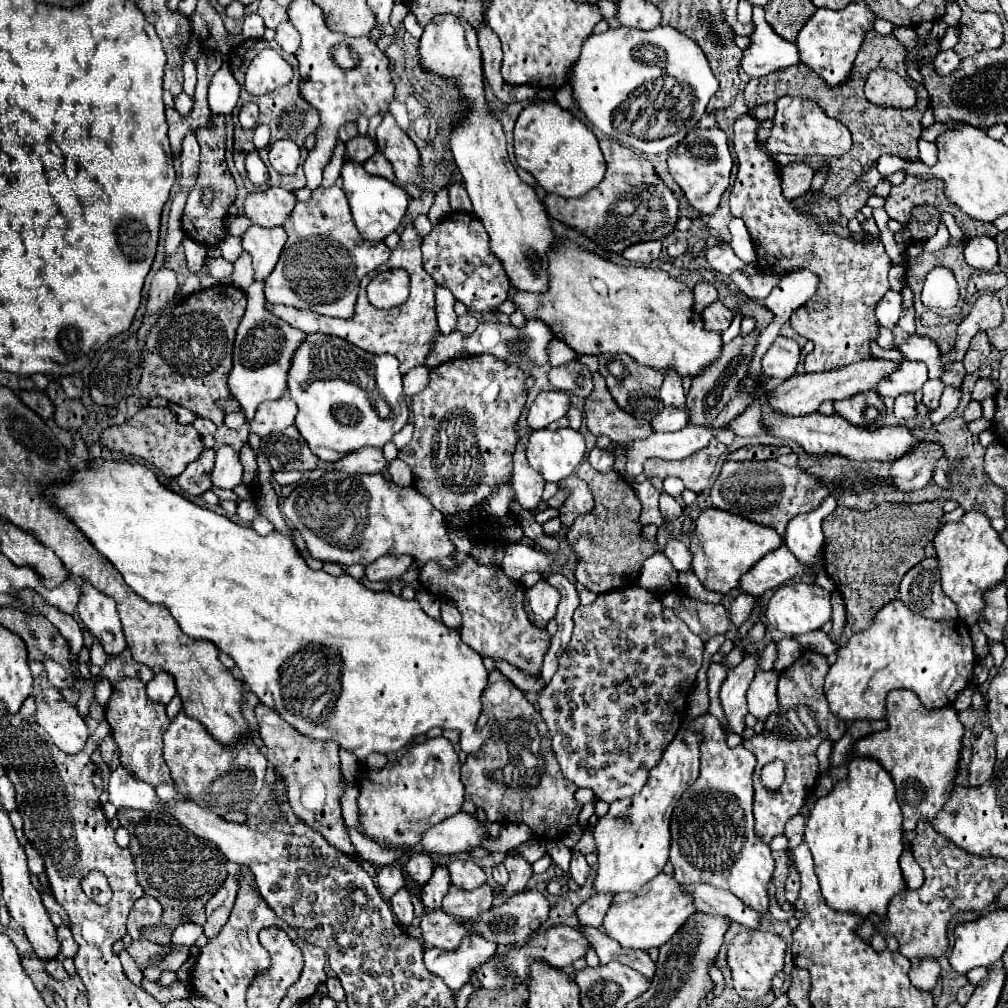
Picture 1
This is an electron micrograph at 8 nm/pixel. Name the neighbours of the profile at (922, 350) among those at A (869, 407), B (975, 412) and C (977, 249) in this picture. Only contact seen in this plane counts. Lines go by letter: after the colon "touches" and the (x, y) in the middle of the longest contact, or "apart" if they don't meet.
A: apart
B: apart
C: apart

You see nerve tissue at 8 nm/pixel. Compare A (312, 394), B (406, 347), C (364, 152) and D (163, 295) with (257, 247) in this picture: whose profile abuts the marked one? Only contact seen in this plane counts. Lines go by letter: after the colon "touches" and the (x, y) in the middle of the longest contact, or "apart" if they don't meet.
A: apart
B: apart
C: apart
D: apart

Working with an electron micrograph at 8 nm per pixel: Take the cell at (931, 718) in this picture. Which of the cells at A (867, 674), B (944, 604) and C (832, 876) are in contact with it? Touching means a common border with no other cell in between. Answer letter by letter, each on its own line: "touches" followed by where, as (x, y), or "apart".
A: touches (915, 694)
B: apart
C: touches (893, 782)

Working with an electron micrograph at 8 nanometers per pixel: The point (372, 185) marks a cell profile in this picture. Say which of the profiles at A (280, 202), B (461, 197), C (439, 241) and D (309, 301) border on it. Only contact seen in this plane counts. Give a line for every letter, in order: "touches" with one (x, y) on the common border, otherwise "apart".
A: apart
B: apart
C: apart
D: touches (353, 221)

